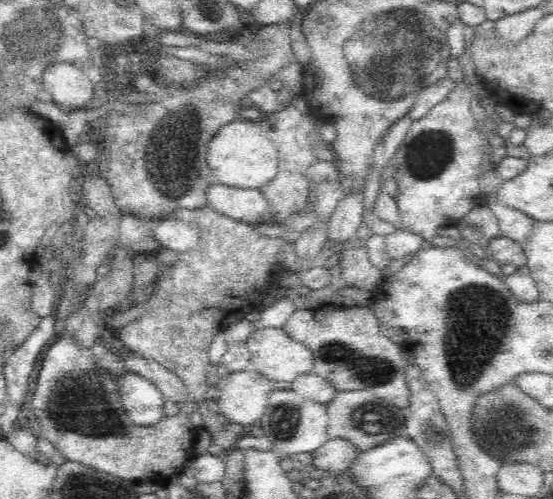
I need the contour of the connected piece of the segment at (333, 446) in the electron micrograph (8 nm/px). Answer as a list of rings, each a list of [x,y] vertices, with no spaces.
[[[329,438],[312,452],[312,464],[318,470],[341,472],[354,461],[358,452],[348,440]]]

